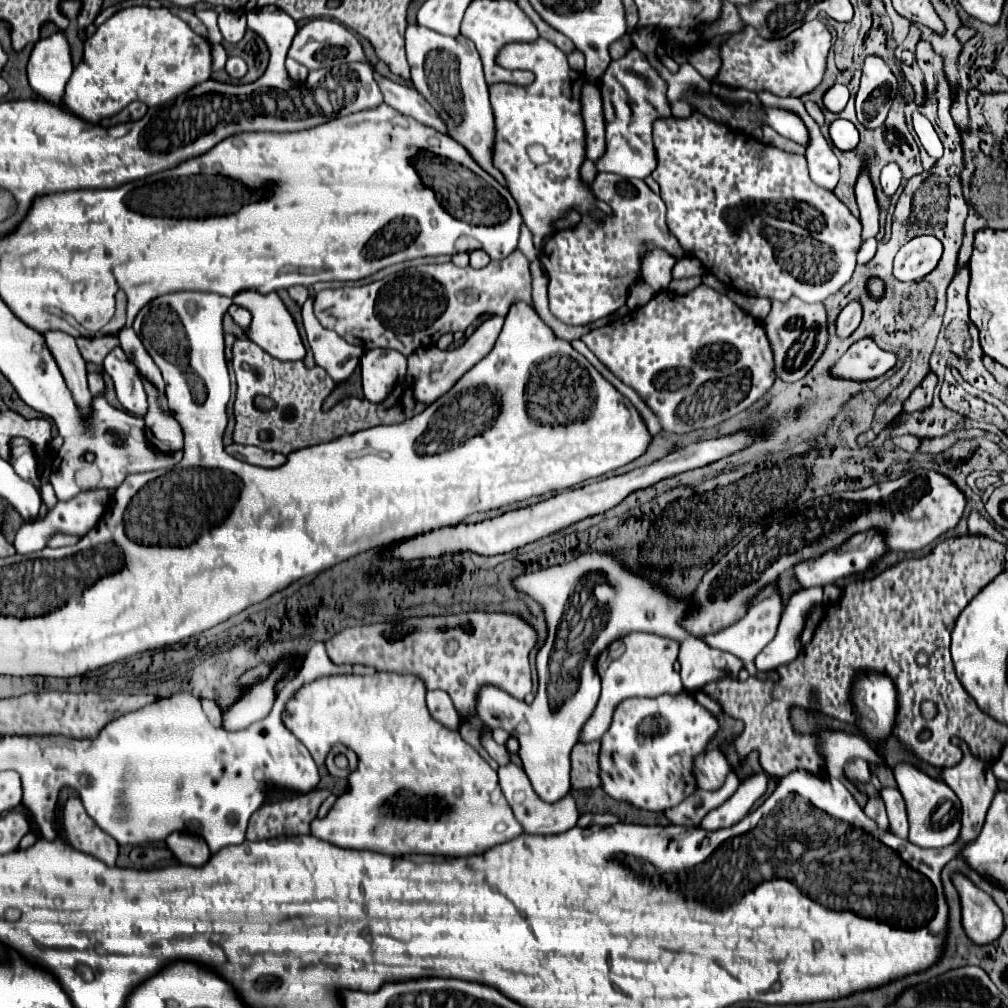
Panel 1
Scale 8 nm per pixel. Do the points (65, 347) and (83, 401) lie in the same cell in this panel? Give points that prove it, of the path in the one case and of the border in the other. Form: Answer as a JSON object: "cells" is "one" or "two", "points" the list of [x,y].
{"cells":"one","points":[[70,371]]}

